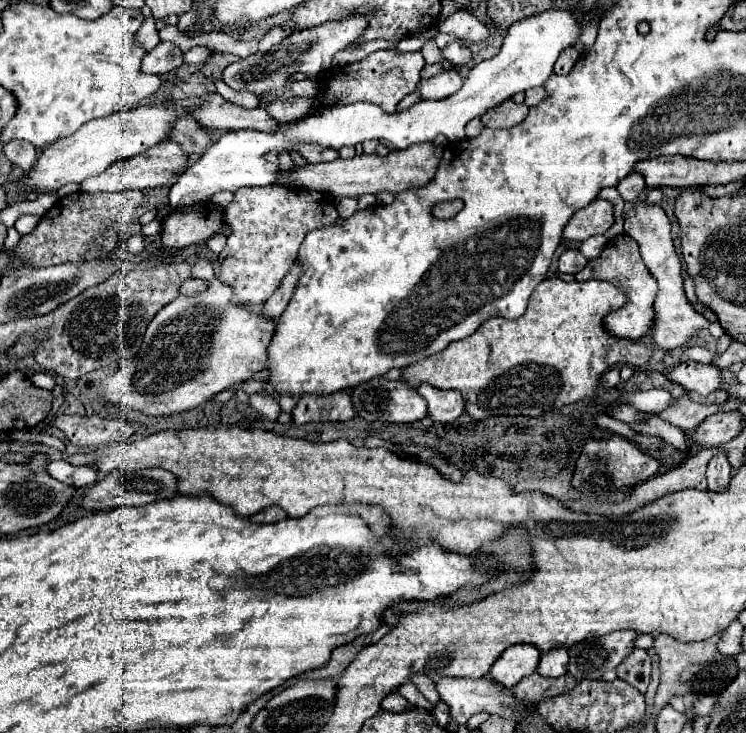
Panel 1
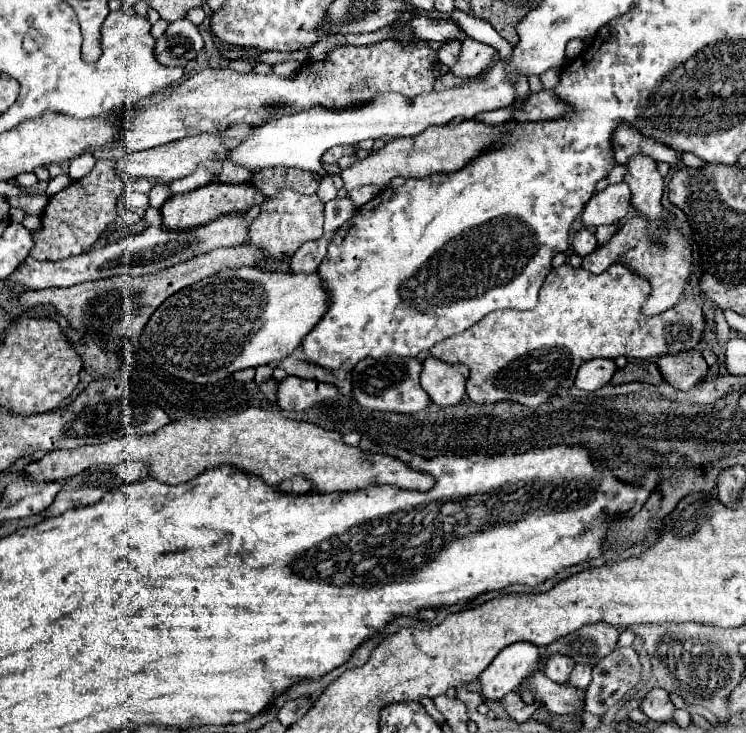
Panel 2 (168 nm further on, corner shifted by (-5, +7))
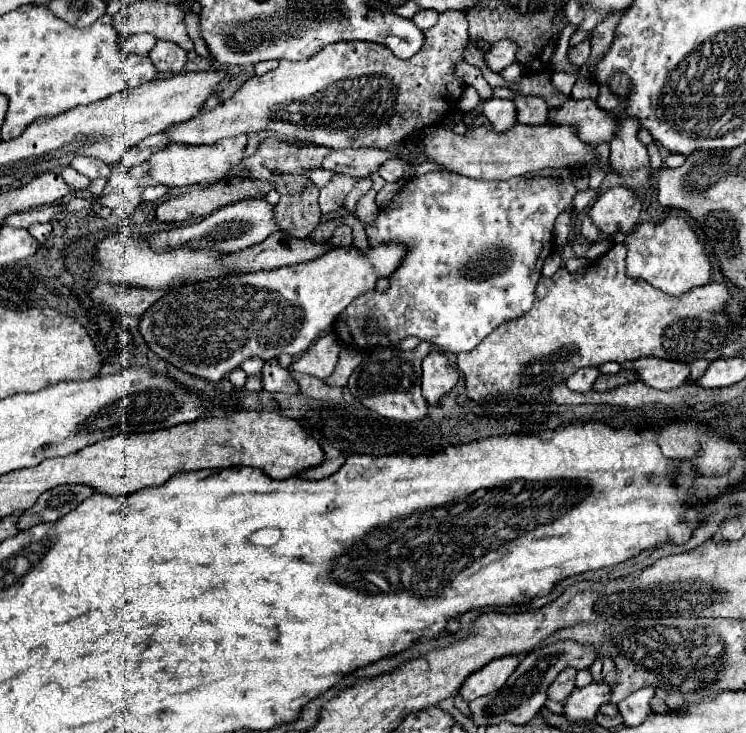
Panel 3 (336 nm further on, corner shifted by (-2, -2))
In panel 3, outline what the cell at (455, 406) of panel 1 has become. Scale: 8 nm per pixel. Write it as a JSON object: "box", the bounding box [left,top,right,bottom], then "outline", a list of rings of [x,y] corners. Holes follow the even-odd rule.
{"box":[422,351,458,405],"outline":[[[430,351],[422,361],[422,395],[434,405],[444,393],[448,393],[456,381],[458,371],[442,351]]]}

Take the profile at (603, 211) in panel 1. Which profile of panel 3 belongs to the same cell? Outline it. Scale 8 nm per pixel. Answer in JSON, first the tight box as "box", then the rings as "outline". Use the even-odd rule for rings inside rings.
{"box":[590,185,642,235],"outline":[[[616,185],[604,191],[590,209],[592,221],[606,235],[628,235],[634,231],[638,223],[638,215],[642,209],[642,199],[634,189]]]}

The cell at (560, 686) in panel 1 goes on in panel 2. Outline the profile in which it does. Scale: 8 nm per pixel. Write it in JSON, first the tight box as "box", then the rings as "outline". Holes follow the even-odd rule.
{"box":[565,664,591,690],"outline":[[[577,664],[569,676],[569,680],[565,682],[567,686],[575,686],[579,690],[585,690],[591,682],[591,666],[583,666],[583,664]]]}

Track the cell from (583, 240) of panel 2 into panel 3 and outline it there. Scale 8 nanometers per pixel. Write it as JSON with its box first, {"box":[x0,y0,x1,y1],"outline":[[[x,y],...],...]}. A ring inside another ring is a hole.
{"box":[582,217,600,243],"outline":[[[584,217],[584,221],[582,221],[582,237],[588,239],[590,243],[594,243],[598,239],[598,235],[600,235],[600,229],[594,225],[594,221],[590,217]]]}

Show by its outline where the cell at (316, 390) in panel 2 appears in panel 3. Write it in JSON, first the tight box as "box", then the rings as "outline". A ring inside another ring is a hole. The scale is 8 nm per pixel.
{"box":[262,359,298,393],"outline":[[[276,359],[264,361],[262,389],[270,391],[270,393],[298,393],[298,385],[296,385],[294,377]]]}

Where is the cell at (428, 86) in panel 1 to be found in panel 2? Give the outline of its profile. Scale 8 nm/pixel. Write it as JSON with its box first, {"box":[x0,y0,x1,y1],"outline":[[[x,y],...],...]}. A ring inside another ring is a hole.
{"box":[449,38,495,78],"outline":[[[465,38],[461,42],[461,52],[459,52],[459,60],[455,66],[449,68],[449,72],[457,78],[473,78],[477,74],[481,74],[495,58],[495,48],[475,42],[471,38]]]}

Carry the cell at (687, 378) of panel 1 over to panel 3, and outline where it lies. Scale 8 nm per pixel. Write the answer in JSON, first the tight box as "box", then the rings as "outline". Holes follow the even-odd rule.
{"box":[634,357,688,391],"outline":[[[638,357],[634,363],[634,371],[638,373],[640,381],[652,389],[670,391],[678,385],[688,381],[688,365],[658,357]]]}

